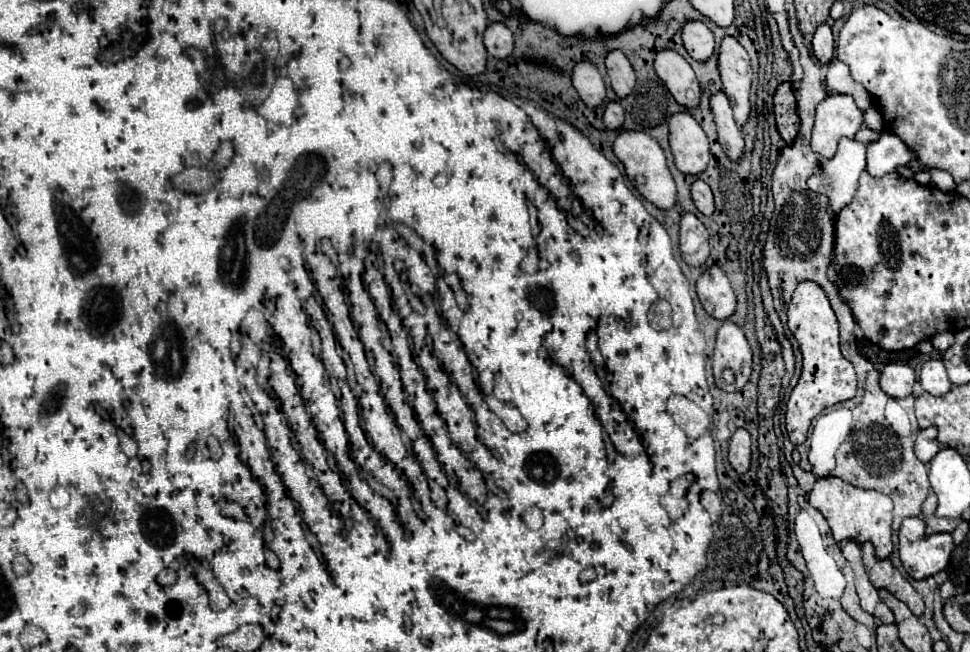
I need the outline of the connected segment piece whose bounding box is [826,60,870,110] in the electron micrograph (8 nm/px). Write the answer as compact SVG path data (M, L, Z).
M836 60L836 62L830 62L828 66L828 72L826 72L826 86L834 92L840 92L840 94L850 94L854 96L856 104L860 110L866 110L870 106L870 94L864 90L864 86L860 86L852 76L850 76L850 70L844 62Z

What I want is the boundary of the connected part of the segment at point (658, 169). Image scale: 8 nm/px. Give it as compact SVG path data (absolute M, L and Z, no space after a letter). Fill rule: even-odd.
M630 130L630 132L622 132L616 142L614 142L614 154L616 158L624 164L626 168L626 174L630 178L630 182L634 184L634 188L646 198L650 200L654 206L658 208L672 208L678 200L678 192L676 192L676 184L674 184L674 178L668 170L668 164L666 164L666 156L658 144L656 138L644 134L644 132L638 132L638 130Z

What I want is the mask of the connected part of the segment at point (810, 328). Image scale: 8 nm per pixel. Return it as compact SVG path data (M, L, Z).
M800 282L794 290L790 306L788 306L788 326L796 340L800 342L800 350L804 356L802 376L798 386L788 398L786 410L786 430L792 444L802 444L808 436L810 422L828 406L854 398L856 394L856 372L854 366L842 356L838 344L838 320L830 308L830 302L824 290L816 282Z

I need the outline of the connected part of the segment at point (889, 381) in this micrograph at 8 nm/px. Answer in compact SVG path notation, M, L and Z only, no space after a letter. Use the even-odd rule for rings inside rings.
M892 362L880 374L882 390L892 398L906 398L912 394L912 386L916 382L916 374L910 366Z

